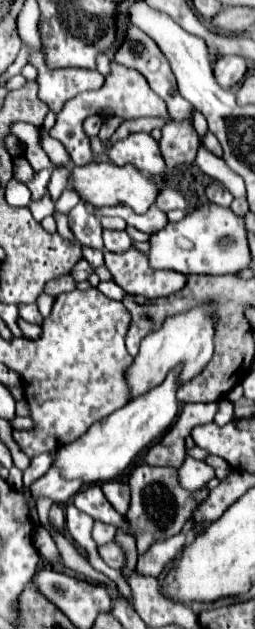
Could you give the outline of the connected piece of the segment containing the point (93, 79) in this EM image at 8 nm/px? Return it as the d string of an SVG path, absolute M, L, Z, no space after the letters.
M42 50L30 54L30 64L38 70L38 97L48 104L48 108L58 114L70 98L86 92L100 90L104 86L102 74L92 74L92 70L82 68L62 68L50 70L46 66Z

